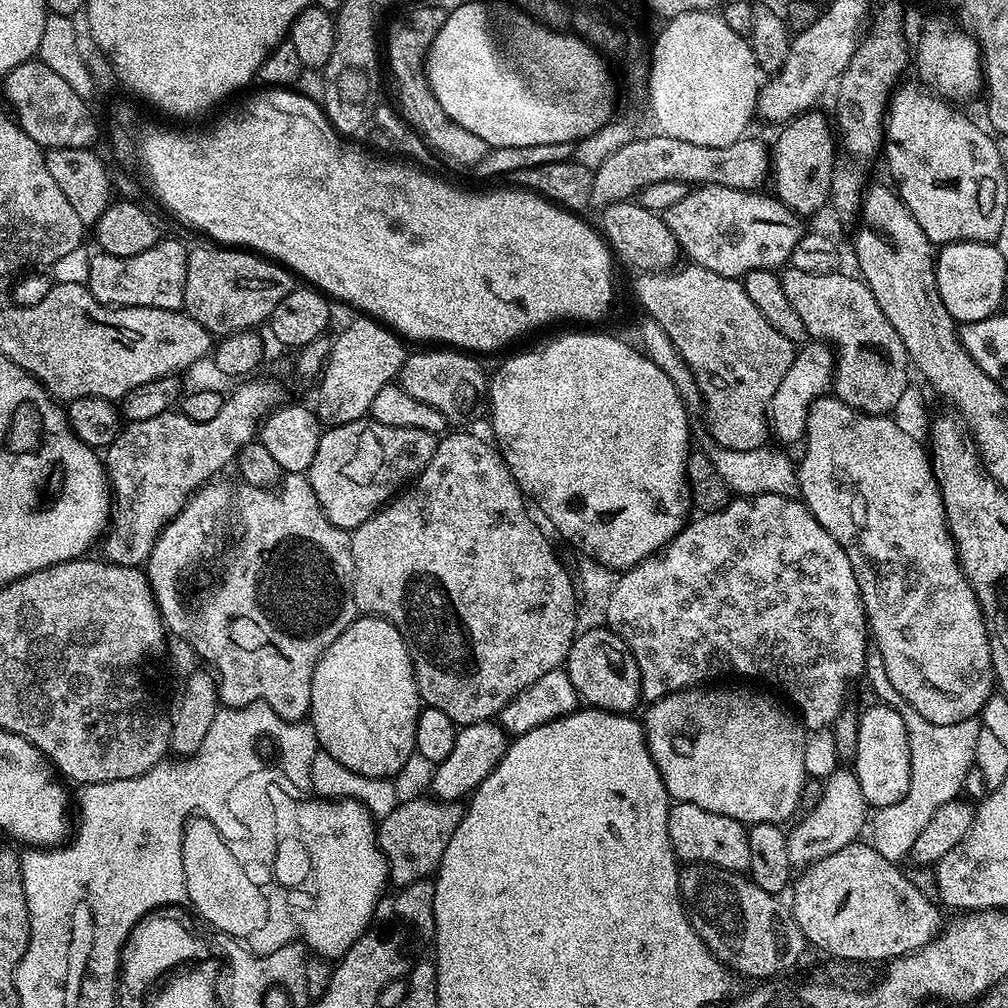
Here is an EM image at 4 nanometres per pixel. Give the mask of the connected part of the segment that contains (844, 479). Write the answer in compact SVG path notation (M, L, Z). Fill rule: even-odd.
M832 394L820 397L814 402L814 406L810 406L808 430L802 441L803 448L804 457L798 460L796 469L799 499L804 501L810 514L814 514L814 518L818 518L820 525L840 543L842 550L846 550L846 554L850 558L850 566L854 570L856 581L860 587L864 613L868 616L871 643L876 644L878 650L882 652L882 662L885 663L886 674L889 675L890 682L894 684L894 689L898 690L898 694L905 699L906 703L932 723L956 723L962 722L963 719L979 717L984 704L994 693L988 631L976 591L964 576L964 570L960 566L960 556L956 552L956 544L948 529L942 494L932 473L929 449L921 441L910 438L910 434L905 434L891 415L869 416L867 412L860 412L856 408L846 406L846 402L836 399Z

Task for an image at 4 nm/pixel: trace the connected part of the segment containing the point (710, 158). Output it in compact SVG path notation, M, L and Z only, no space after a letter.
M653 134L632 140L593 171L591 203L597 209L631 201L654 182L682 182L689 186L717 184L743 192L763 189L770 176L770 148L760 140L743 138L728 146L696 146L681 139Z

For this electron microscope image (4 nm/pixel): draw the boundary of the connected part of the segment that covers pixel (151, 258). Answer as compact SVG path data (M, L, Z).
M161 239L150 250L133 256L93 255L90 262L88 289L98 302L114 308L157 308L180 310L186 294L186 266L189 249L180 240Z

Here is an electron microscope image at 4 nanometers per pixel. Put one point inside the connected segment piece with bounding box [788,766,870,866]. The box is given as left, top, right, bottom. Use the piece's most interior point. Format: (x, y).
(840, 813)

